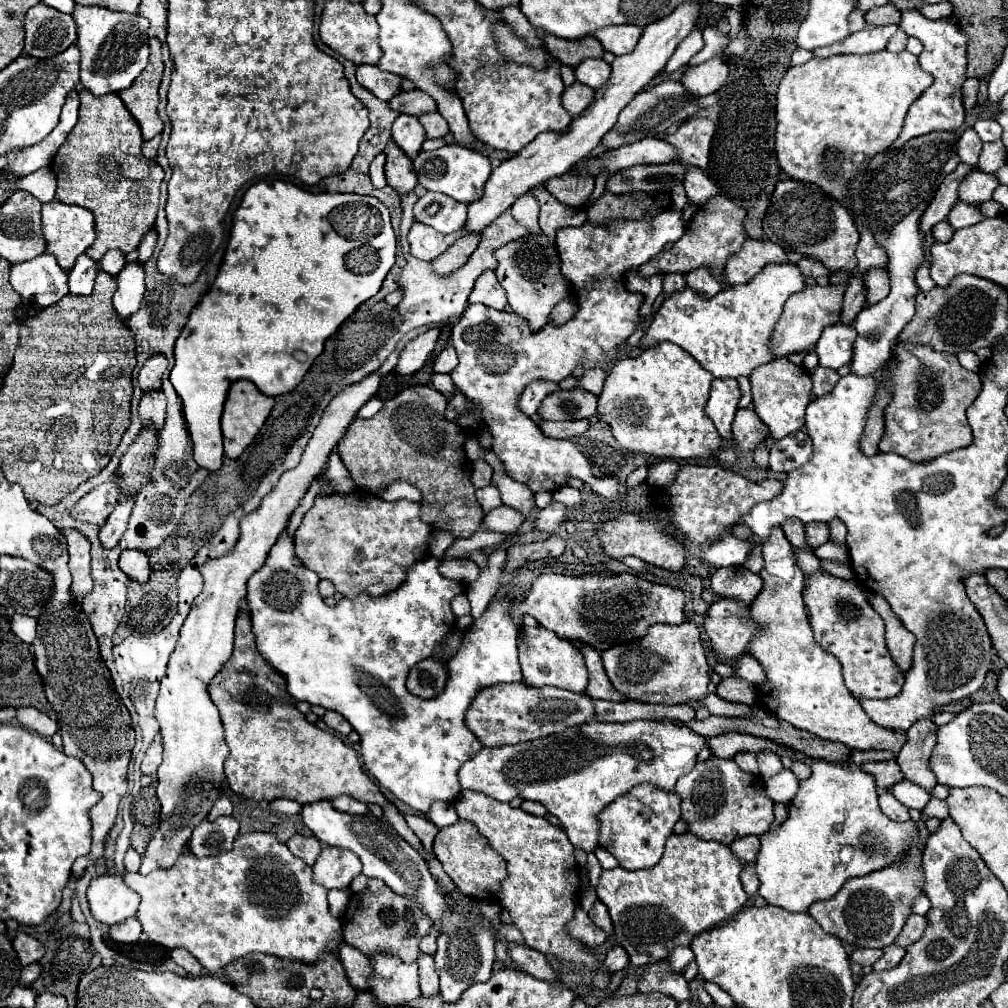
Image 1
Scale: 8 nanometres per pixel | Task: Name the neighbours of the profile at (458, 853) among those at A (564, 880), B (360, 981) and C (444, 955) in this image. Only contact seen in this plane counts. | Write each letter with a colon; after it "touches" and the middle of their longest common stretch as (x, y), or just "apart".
A: touches (493, 849)
B: apart
C: touches (466, 895)

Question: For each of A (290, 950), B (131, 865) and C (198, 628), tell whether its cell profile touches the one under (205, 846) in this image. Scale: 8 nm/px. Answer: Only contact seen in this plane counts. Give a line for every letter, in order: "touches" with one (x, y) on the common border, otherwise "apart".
A: touches (214, 855)
B: apart
C: touches (191, 833)

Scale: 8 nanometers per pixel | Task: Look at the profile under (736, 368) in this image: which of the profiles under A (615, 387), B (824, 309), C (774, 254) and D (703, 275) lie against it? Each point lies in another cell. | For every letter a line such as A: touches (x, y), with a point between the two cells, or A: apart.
A: touches (685, 351)
B: touches (779, 318)
C: touches (759, 272)
D: touches (701, 294)

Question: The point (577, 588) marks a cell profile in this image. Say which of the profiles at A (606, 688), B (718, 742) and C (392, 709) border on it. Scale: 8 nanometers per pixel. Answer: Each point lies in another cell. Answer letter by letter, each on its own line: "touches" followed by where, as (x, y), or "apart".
A: touches (591, 647)
B: apart
C: touches (511, 611)

